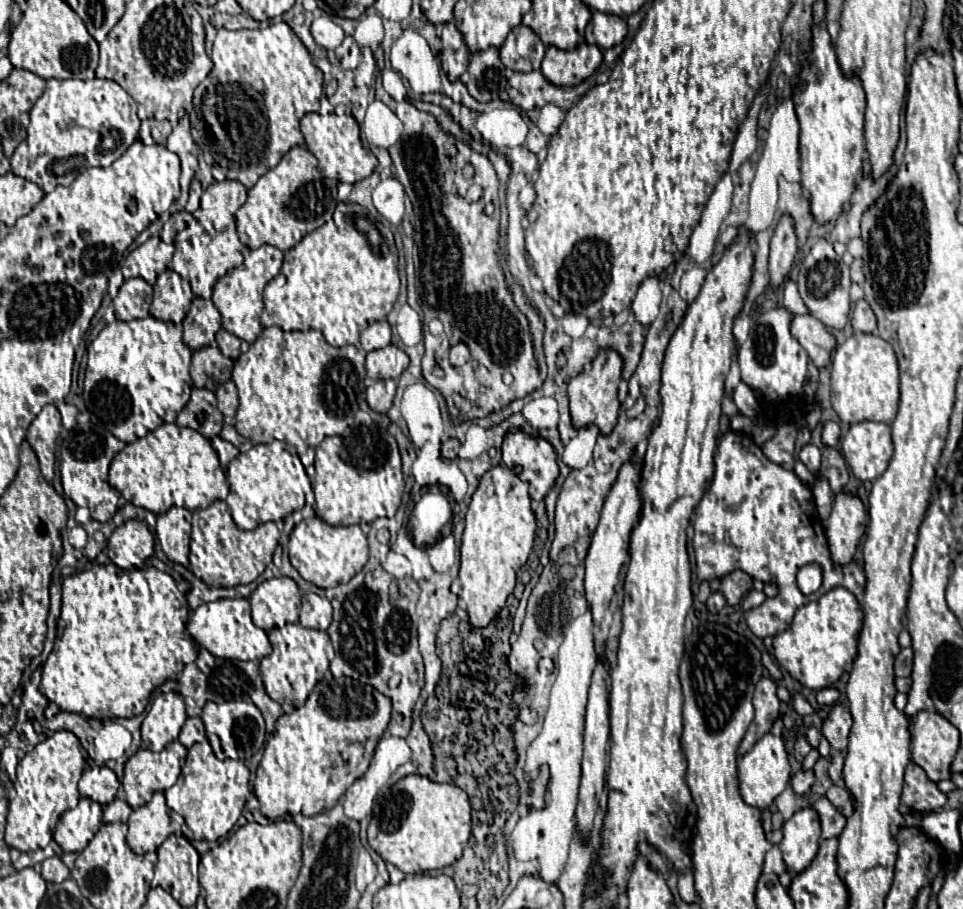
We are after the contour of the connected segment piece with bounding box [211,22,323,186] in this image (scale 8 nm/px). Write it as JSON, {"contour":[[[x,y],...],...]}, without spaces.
{"contour":[[[277,22],[261,30],[219,30],[213,42],[211,60],[215,64],[213,74],[217,82],[243,82],[243,86],[255,86],[255,90],[263,94],[263,102],[267,102],[267,106],[263,106],[267,126],[263,126],[259,134],[227,130],[235,144],[235,152],[241,156],[241,172],[237,172],[237,176],[245,186],[253,186],[257,178],[279,164],[285,152],[293,146],[305,146],[299,120],[303,114],[319,110],[323,73],[313,64],[311,54],[307,54],[307,48],[285,22]]]}

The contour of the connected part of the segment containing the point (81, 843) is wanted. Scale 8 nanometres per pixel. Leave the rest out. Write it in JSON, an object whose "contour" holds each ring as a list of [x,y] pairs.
{"contour":[[[81,798],[79,806],[61,814],[53,840],[63,852],[81,852],[95,836],[103,820],[101,806],[89,798]]]}

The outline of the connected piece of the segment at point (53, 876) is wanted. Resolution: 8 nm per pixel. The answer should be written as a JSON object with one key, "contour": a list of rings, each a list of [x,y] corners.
{"contour":[[[51,856],[41,862],[41,876],[45,882],[63,882],[69,878],[69,868],[61,862],[59,856]]]}

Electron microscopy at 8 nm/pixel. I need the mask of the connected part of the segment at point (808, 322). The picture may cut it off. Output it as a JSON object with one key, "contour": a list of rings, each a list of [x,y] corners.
{"contour":[[[811,314],[793,316],[791,332],[799,340],[799,344],[807,350],[809,360],[815,366],[819,366],[819,370],[831,364],[831,352],[837,340],[821,320],[813,318]]]}

